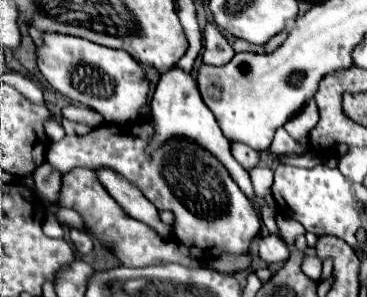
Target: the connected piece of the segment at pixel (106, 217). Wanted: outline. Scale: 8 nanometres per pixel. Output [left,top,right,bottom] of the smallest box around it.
[60,167,200,267]

